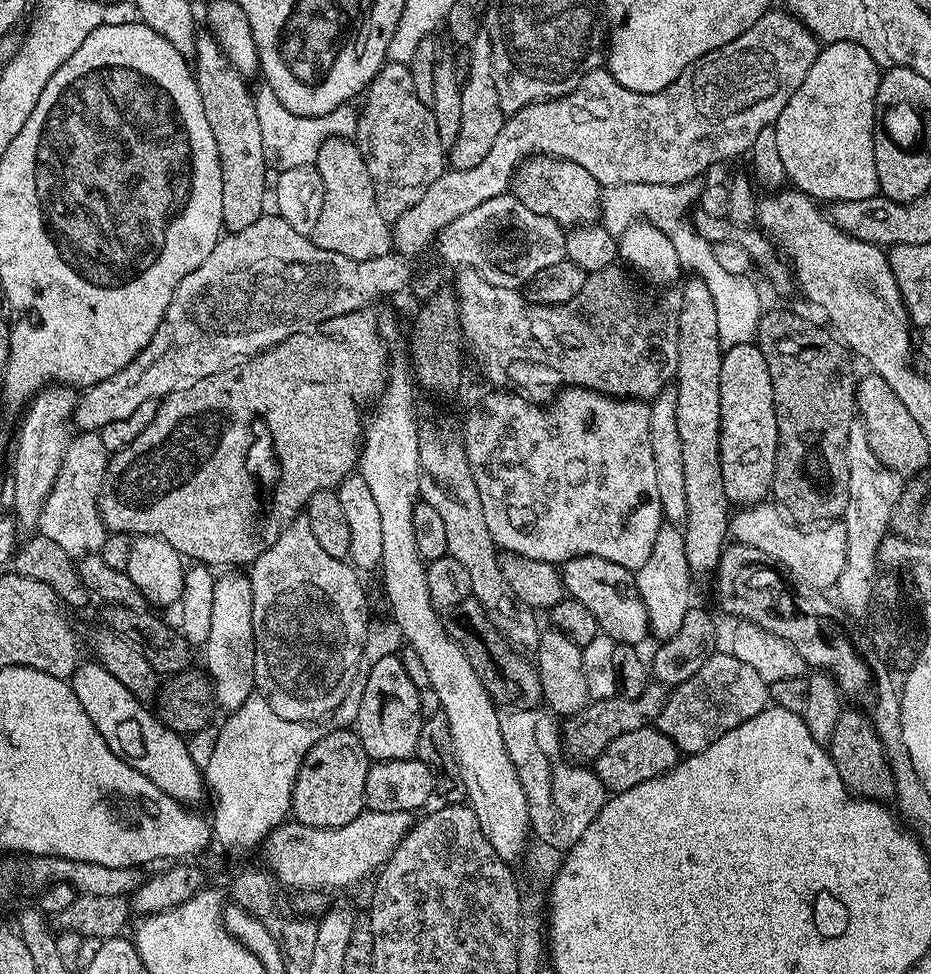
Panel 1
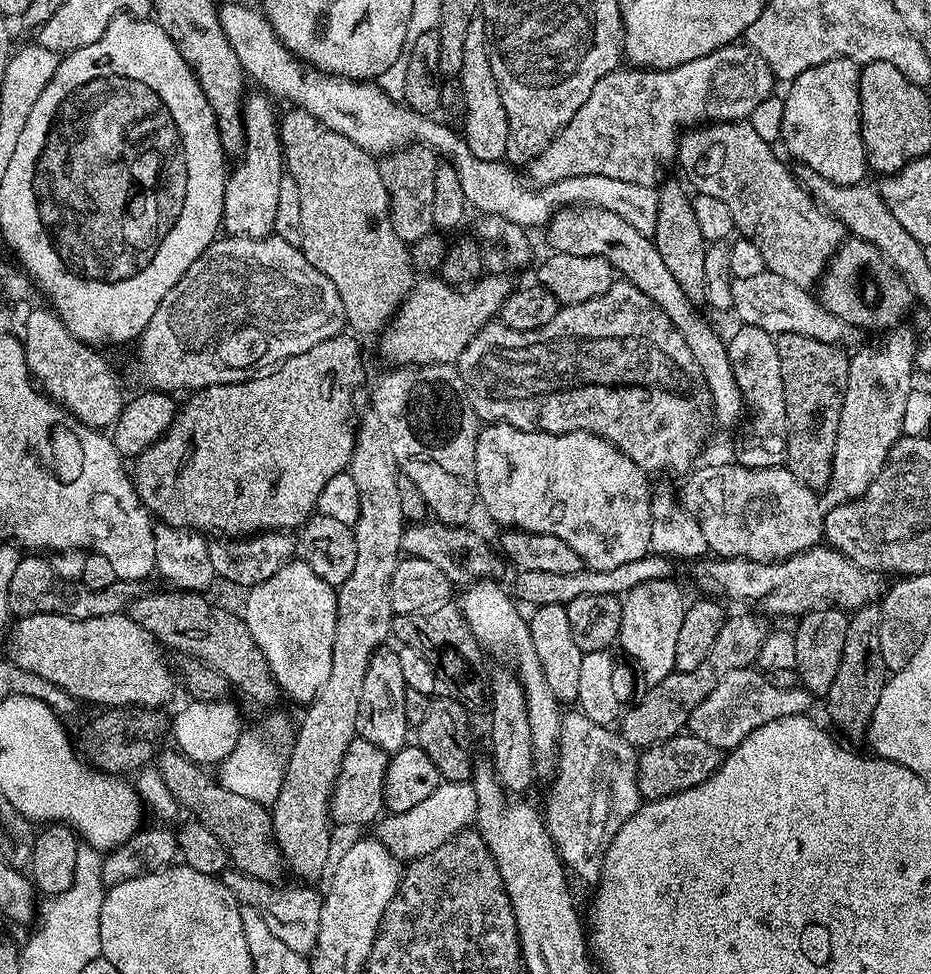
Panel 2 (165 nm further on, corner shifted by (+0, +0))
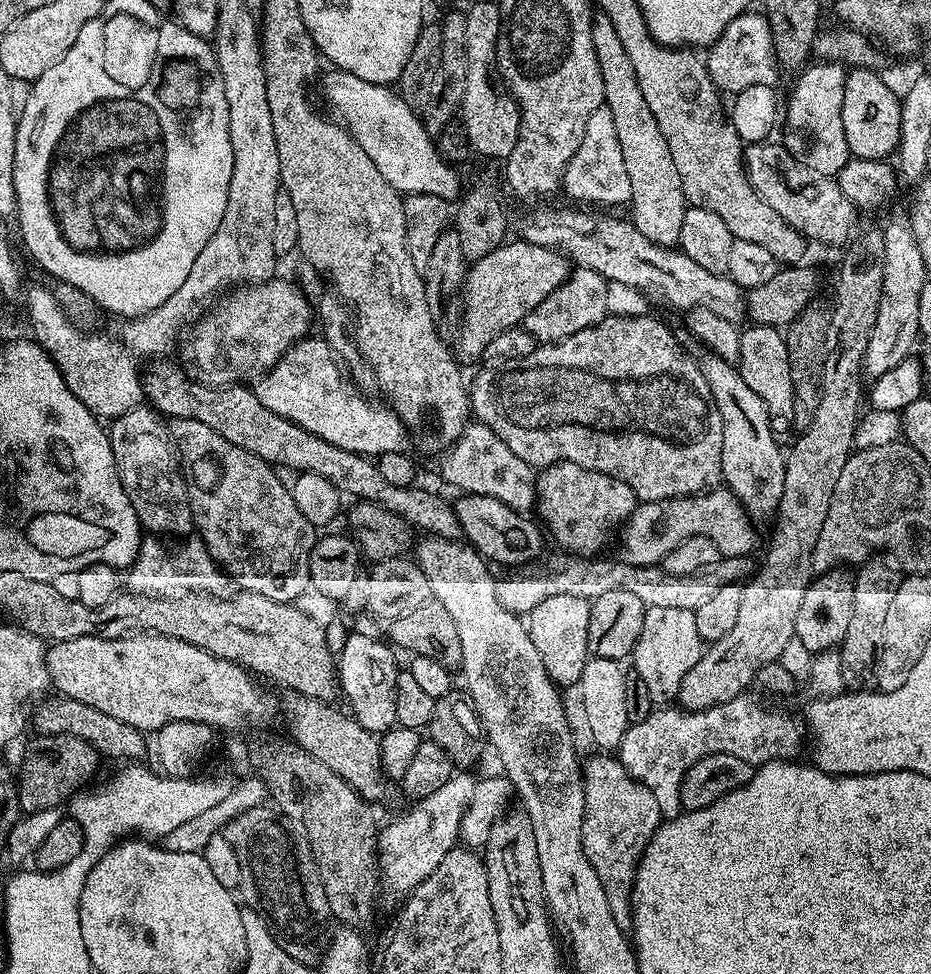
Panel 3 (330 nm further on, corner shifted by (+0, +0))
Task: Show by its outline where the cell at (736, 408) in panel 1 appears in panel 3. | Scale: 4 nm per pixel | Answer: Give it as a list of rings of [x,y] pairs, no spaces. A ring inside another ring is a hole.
[[[756,324],[740,332],[740,356],[738,367],[740,377],[762,398],[772,422],[772,430],[777,437],[784,438],[790,428],[790,418],[794,414],[794,386],[790,378],[788,347],[784,341],[784,332],[779,327]]]

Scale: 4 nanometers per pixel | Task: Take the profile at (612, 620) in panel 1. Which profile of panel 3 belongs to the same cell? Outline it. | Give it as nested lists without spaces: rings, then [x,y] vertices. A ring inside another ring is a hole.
[[[464,494],[459,498],[461,500],[455,501],[454,504],[457,522],[460,523],[463,535],[465,537],[468,535],[467,543],[475,548],[485,561],[493,565],[494,563],[531,565],[541,555],[540,547],[543,546],[544,540],[534,525],[524,521],[527,519],[521,513],[489,496]]]

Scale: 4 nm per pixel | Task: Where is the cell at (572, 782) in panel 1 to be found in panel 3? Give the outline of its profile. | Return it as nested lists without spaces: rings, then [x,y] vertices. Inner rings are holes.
[[[612,754],[592,756],[582,768],[584,778],[584,821],[582,822],[582,846],[590,866],[598,874],[602,882],[602,890],[606,890],[606,902],[610,902],[610,914],[614,914],[614,922],[625,930],[632,926],[632,883],[636,877],[636,866],[648,839],[655,834],[662,823],[660,807],[646,786],[636,783],[632,776],[621,766],[619,759]]]

